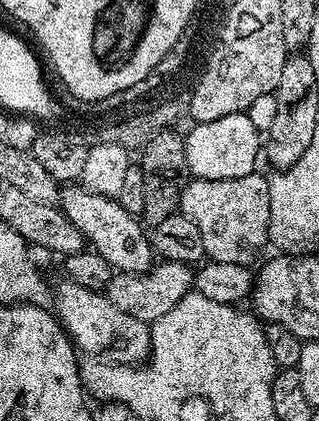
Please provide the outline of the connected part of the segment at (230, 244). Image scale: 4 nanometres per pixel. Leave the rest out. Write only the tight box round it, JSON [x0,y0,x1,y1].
[179,173,271,264]

